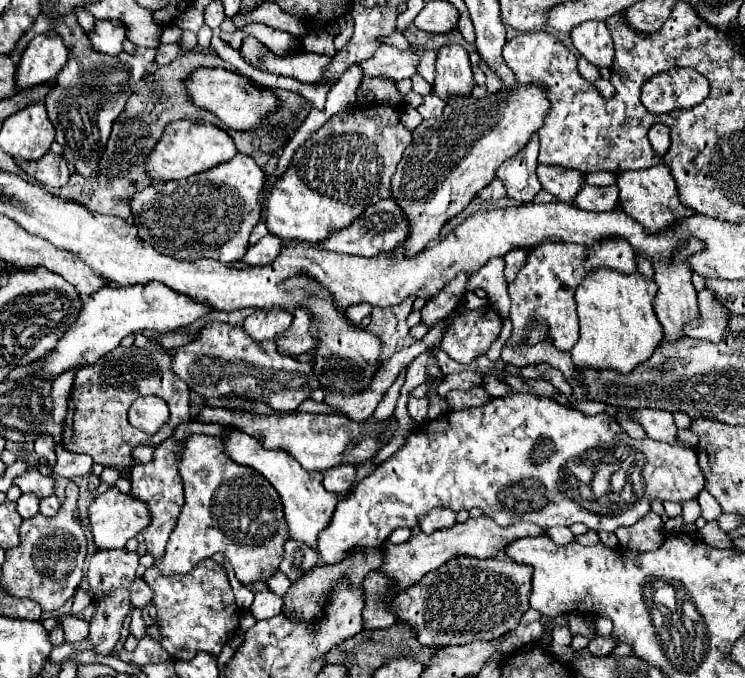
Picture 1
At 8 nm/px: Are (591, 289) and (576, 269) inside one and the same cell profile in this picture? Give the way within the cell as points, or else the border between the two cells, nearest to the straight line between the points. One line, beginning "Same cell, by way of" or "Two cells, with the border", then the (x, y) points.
Two cells, with the border (575, 300), (575, 293), (580, 284), (583, 284), (584, 280), (587, 280), (587, 277), (593, 271), (601, 269)

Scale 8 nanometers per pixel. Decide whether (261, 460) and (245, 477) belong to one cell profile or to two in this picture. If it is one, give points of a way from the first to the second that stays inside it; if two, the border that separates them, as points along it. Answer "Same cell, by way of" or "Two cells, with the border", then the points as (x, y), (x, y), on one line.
Two cells, with the border (223, 437), (225, 451), (230, 458), (259, 472), (280, 493), (289, 528), (289, 539)

